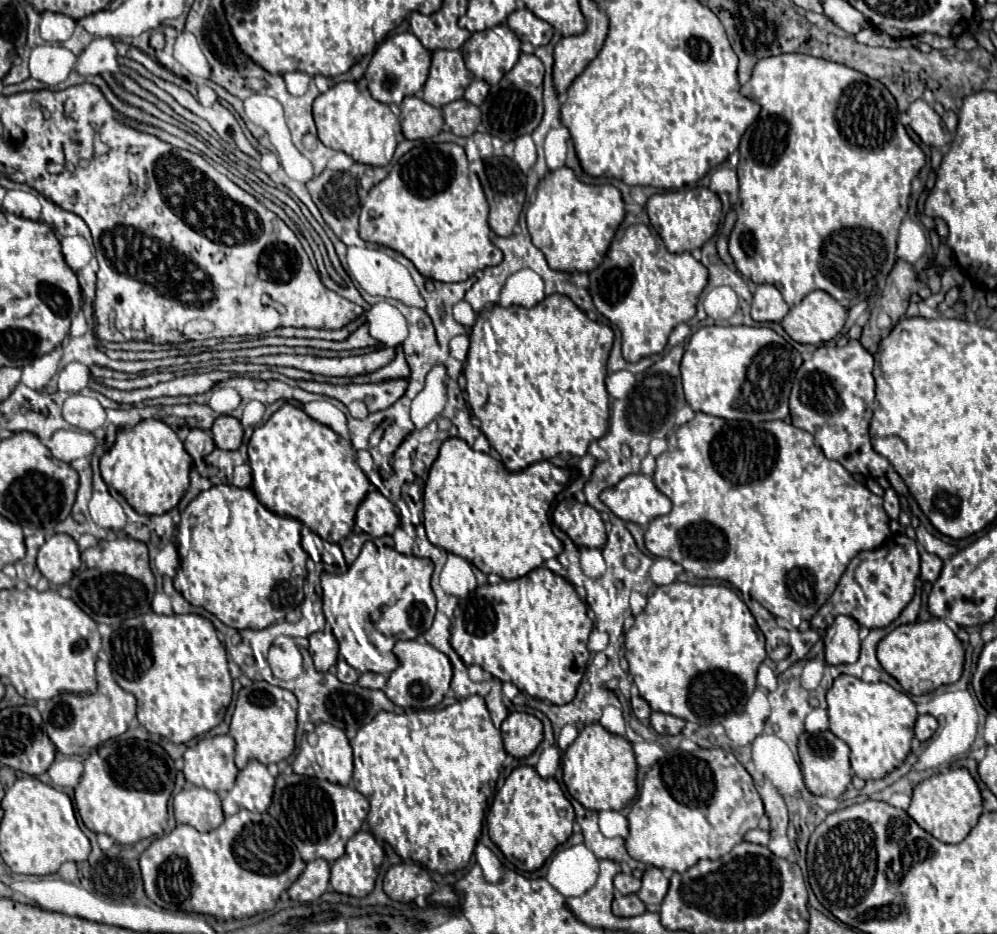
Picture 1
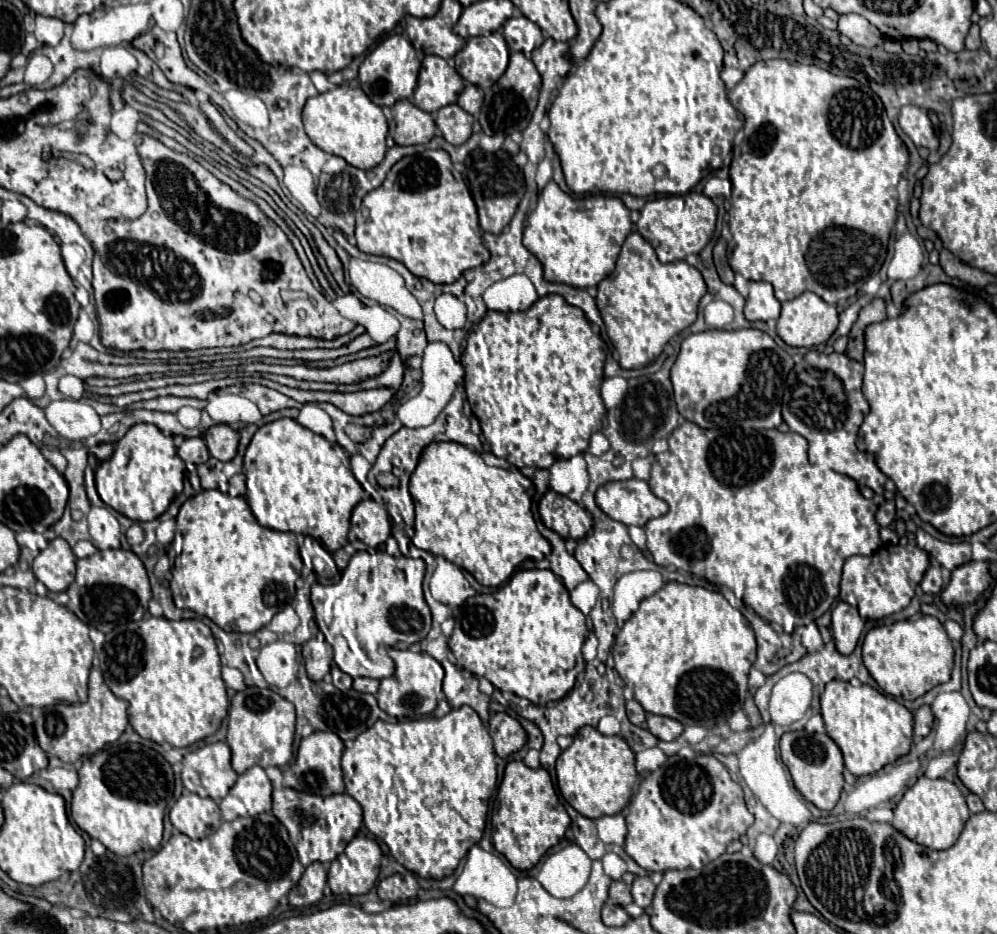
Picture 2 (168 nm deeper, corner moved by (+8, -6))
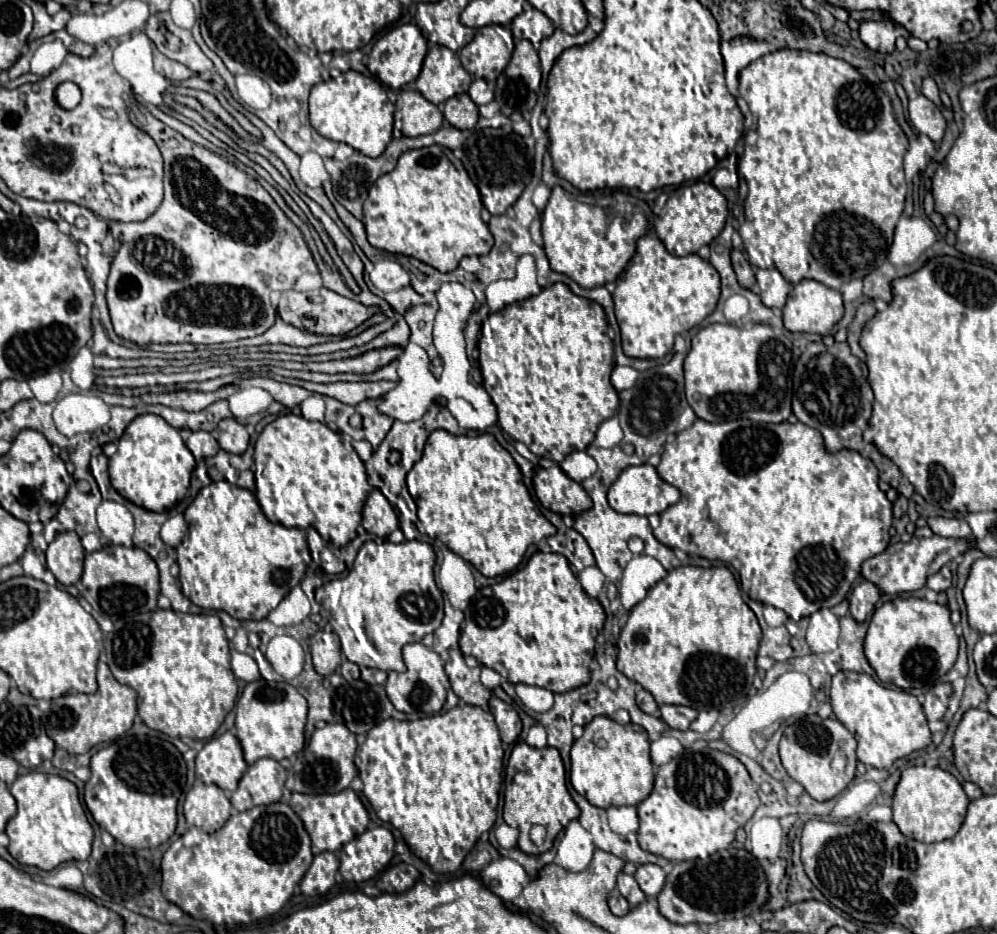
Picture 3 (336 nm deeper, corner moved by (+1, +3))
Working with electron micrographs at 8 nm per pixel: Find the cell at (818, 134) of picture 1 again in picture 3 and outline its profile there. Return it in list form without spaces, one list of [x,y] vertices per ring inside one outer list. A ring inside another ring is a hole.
[[[777,50],[771,54],[765,54],[751,62],[747,68],[739,74],[739,94],[749,104],[753,124],[749,132],[745,134],[745,152],[739,158],[737,174],[739,174],[739,234],[745,244],[747,258],[751,266],[755,268],[777,268],[783,278],[791,284],[797,284],[799,280],[811,278],[817,280],[833,290],[839,290],[843,282],[851,282],[855,278],[863,278],[869,272],[879,268],[889,252],[889,246],[893,242],[893,230],[897,226],[897,220],[903,212],[905,194],[907,194],[907,182],[903,174],[903,156],[907,152],[909,140],[901,126],[897,124],[891,108],[889,96],[883,92],[883,88],[877,82],[871,82],[865,78],[857,68],[847,64],[845,60],[813,54],[813,52],[795,52],[795,50]]]

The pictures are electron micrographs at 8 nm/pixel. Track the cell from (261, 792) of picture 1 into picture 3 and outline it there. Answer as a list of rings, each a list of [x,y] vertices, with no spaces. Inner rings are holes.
[[[261,758],[247,768],[231,800],[239,810],[279,802],[285,780],[287,780],[287,770],[277,760]]]

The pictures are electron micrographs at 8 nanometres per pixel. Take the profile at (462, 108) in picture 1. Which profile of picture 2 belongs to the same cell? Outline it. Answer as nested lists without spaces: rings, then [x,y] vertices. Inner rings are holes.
[[[458,105],[442,107],[440,111],[436,111],[434,121],[442,137],[452,145],[462,145],[472,135],[474,117],[470,113],[464,113],[464,109],[460,109]]]

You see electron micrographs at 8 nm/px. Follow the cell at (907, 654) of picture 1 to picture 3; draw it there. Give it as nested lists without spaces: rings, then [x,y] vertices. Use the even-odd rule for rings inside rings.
[[[909,596],[893,598],[873,612],[863,648],[881,682],[895,684],[903,690],[931,688],[955,664],[959,638],[951,624],[947,606]]]

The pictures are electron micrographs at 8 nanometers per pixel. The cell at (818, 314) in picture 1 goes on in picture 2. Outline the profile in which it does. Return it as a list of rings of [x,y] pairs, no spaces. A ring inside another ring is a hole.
[[[806,291],[782,303],[776,333],[790,347],[816,347],[826,343],[838,327],[836,307]]]

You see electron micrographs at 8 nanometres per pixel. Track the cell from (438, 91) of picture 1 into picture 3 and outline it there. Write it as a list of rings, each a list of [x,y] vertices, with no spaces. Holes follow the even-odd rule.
[[[431,44],[425,56],[419,78],[415,80],[417,90],[433,104],[441,104],[455,94],[467,92],[471,76],[461,66],[457,54],[445,46]]]

